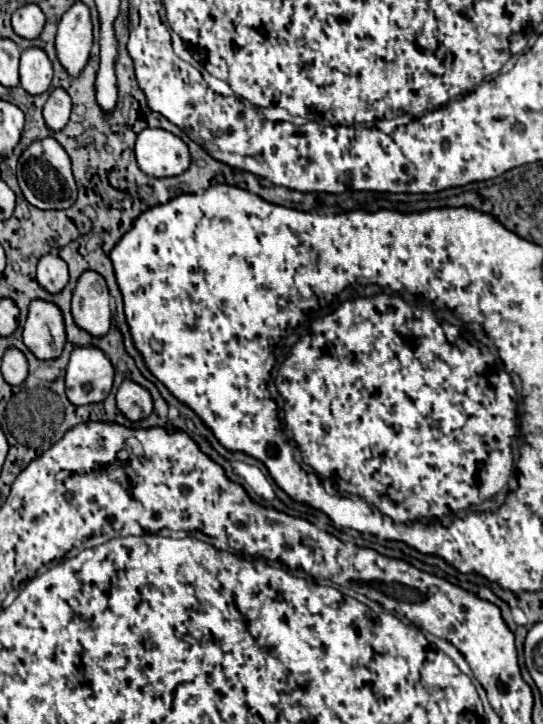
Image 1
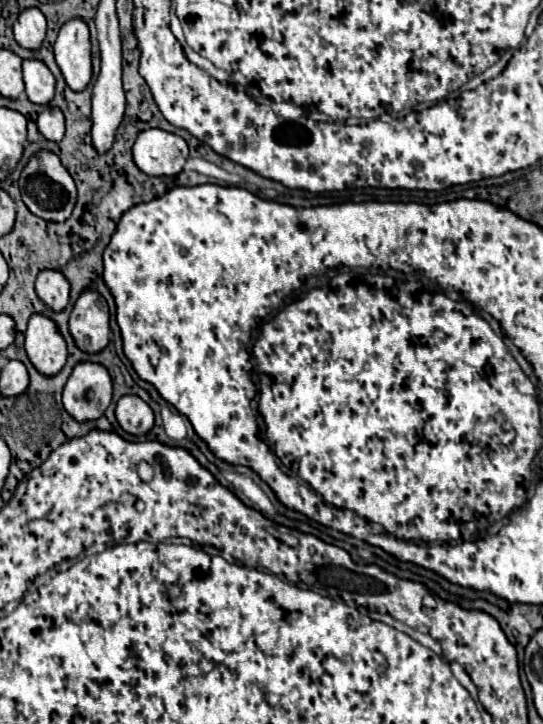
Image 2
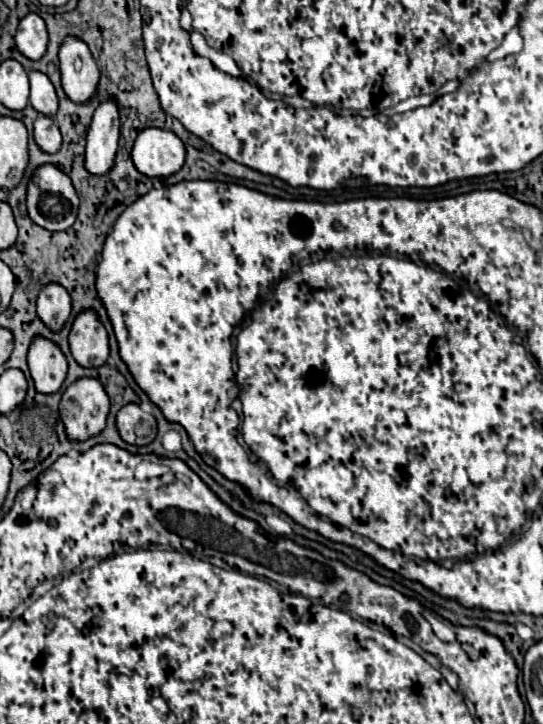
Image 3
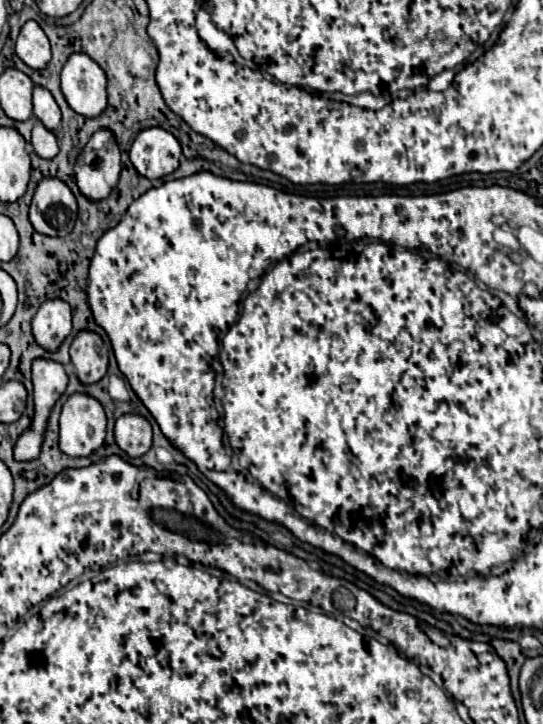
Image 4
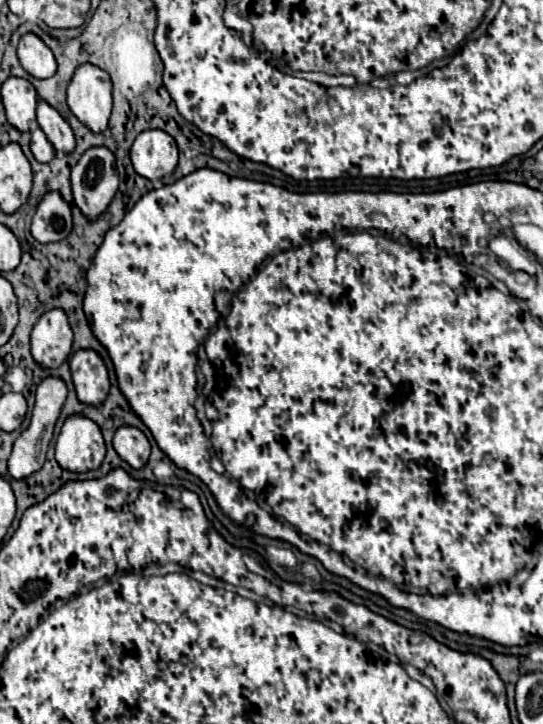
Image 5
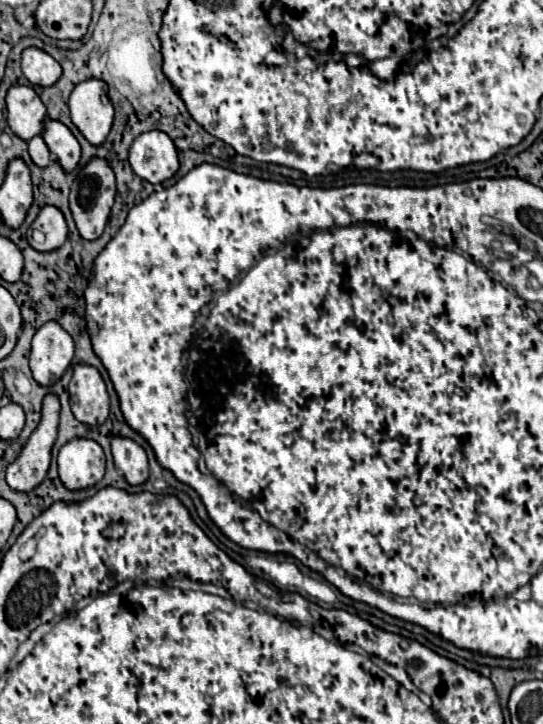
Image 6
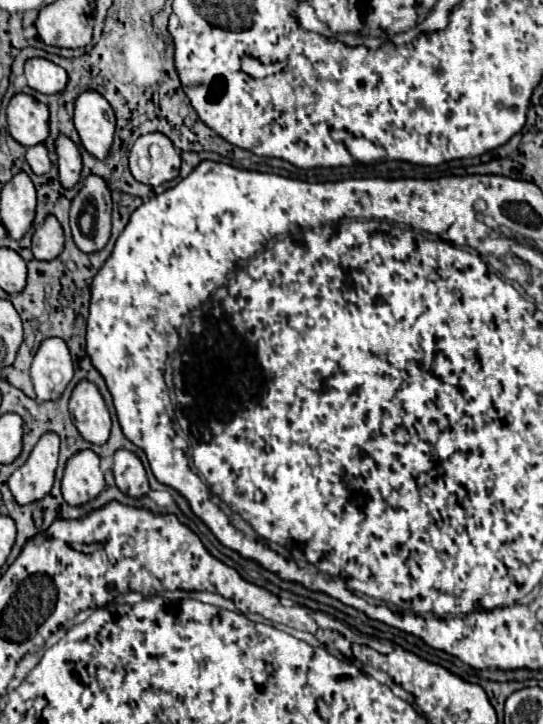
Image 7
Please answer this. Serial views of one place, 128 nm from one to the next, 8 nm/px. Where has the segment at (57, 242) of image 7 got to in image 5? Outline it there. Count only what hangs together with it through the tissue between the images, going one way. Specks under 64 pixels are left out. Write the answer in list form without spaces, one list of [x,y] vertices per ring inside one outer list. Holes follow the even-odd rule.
[[[50,192],[38,204],[30,232],[40,244],[60,242],[72,230],[72,210],[58,192]]]

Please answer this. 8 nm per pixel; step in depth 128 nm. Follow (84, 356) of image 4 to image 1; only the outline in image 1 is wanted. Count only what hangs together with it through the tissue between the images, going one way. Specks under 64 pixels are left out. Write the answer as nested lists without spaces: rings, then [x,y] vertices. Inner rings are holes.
[[[84,272],[72,296],[72,316],[78,328],[94,338],[102,338],[110,330],[112,310],[106,282],[96,272]]]

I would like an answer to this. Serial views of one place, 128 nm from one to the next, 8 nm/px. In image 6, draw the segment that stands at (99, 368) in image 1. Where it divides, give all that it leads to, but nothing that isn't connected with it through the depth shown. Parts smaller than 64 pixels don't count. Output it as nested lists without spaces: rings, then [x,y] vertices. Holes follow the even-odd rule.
[[[72,440],[60,448],[58,474],[68,490],[92,488],[104,478],[104,452],[94,440]]]

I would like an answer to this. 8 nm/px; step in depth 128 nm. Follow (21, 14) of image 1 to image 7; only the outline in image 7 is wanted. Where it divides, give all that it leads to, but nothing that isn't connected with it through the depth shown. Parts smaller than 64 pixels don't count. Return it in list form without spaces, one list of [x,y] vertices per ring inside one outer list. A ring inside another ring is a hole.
[[[42,58],[28,60],[24,74],[26,74],[28,86],[36,92],[42,92],[42,94],[58,94],[68,84],[66,70],[56,66],[50,60],[42,60]]]

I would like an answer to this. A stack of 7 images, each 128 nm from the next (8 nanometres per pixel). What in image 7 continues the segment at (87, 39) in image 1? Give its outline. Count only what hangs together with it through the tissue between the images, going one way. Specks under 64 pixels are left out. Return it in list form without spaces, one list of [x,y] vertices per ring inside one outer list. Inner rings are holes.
[[[84,92],[76,98],[74,124],[84,148],[104,160],[110,154],[116,118],[110,104],[98,92]]]

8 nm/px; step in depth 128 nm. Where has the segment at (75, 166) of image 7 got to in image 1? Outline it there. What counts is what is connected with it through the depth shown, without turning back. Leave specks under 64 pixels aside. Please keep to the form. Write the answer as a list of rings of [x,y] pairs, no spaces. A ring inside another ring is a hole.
[[[28,48],[20,56],[20,86],[32,94],[44,94],[52,84],[52,64],[40,48]]]

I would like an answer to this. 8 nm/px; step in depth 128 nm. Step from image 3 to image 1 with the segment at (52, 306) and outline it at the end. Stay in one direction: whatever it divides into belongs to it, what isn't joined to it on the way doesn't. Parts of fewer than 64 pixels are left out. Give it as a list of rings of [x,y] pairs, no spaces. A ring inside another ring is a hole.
[[[46,254],[38,262],[36,280],[50,294],[62,292],[68,284],[68,266],[66,266],[66,262],[58,254]]]

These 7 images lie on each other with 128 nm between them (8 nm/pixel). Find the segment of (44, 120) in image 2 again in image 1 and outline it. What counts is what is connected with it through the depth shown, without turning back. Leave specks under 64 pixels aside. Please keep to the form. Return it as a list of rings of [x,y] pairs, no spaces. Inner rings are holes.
[[[56,88],[46,106],[44,106],[44,120],[46,120],[46,126],[52,130],[52,132],[60,132],[64,130],[64,126],[68,124],[70,120],[70,108],[72,108],[72,102],[70,102],[70,96],[62,90],[62,88]]]

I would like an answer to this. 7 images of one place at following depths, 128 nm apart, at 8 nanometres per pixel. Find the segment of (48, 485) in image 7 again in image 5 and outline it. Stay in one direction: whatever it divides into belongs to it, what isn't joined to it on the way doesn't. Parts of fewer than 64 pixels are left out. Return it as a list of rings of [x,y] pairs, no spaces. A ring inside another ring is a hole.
[[[46,378],[46,380],[40,382],[40,386],[36,390],[36,406],[34,406],[34,412],[32,412],[32,422],[18,436],[18,440],[14,442],[14,450],[12,450],[12,456],[8,460],[8,474],[10,474],[10,478],[24,480],[24,478],[28,478],[30,474],[38,472],[44,466],[44,462],[46,462],[46,448],[48,448],[48,444],[52,440],[54,424],[56,424],[56,420],[60,416],[64,400],[66,400],[66,384],[60,378]]]

